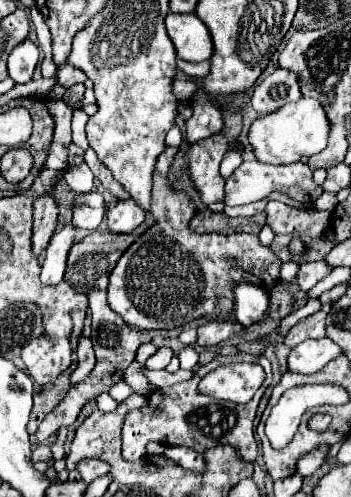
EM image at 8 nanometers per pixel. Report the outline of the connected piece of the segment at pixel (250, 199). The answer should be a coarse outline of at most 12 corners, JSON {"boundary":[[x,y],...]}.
{"boundary":[[244,161],[226,181],[224,203],[286,193],[314,203],[322,187],[306,163]]}

